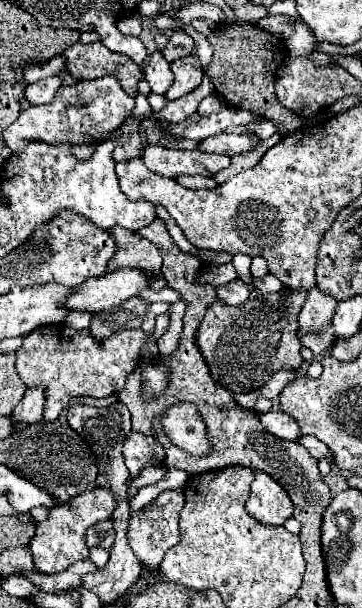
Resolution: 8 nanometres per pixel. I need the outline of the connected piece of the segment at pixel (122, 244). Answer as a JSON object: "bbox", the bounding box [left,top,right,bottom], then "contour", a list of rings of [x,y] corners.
{"bbox":[107,226,161,274],"contour":[[[115,226],[107,232],[113,234],[113,240],[117,242],[117,250],[109,260],[107,272],[119,268],[141,268],[157,274],[161,272],[161,254],[147,238],[141,238],[137,232],[125,230],[121,226]]]}

